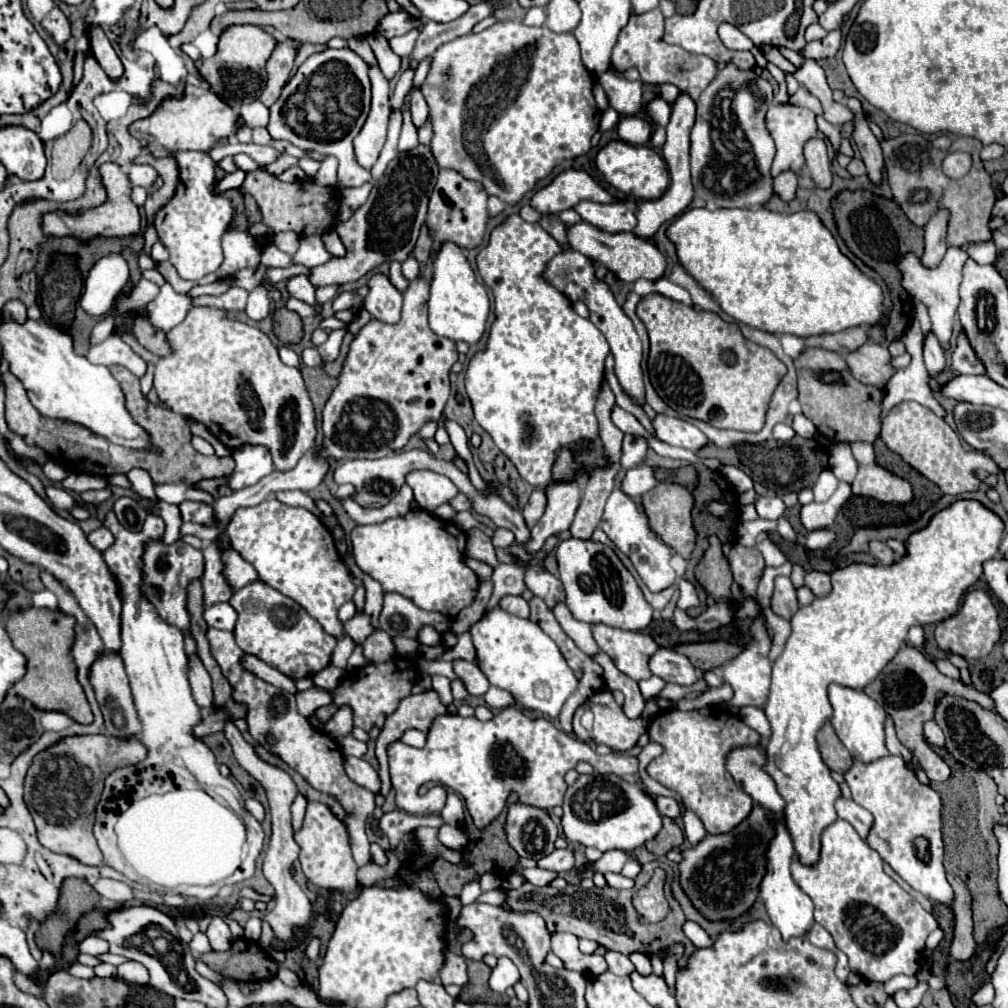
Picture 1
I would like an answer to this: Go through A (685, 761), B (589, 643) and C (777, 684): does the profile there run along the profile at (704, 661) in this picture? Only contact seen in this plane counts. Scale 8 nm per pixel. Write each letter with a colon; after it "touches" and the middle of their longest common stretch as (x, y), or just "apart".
A: apart
B: apart
C: apart

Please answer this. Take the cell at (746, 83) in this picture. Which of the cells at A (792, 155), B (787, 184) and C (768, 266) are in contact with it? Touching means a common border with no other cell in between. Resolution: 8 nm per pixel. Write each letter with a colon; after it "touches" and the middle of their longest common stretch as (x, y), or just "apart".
A: touches (772, 140)
B: touches (772, 187)
C: touches (713, 209)

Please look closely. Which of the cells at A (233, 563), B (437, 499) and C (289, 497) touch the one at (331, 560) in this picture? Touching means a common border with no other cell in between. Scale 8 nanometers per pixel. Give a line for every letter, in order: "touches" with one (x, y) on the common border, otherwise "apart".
A: touches (241, 556)
B: apart
C: touches (300, 506)

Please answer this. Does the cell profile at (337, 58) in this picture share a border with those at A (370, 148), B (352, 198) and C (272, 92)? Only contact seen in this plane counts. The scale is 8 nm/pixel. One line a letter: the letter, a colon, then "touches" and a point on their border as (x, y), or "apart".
A: touches (353, 144)
B: touches (359, 186)
C: touches (280, 92)

